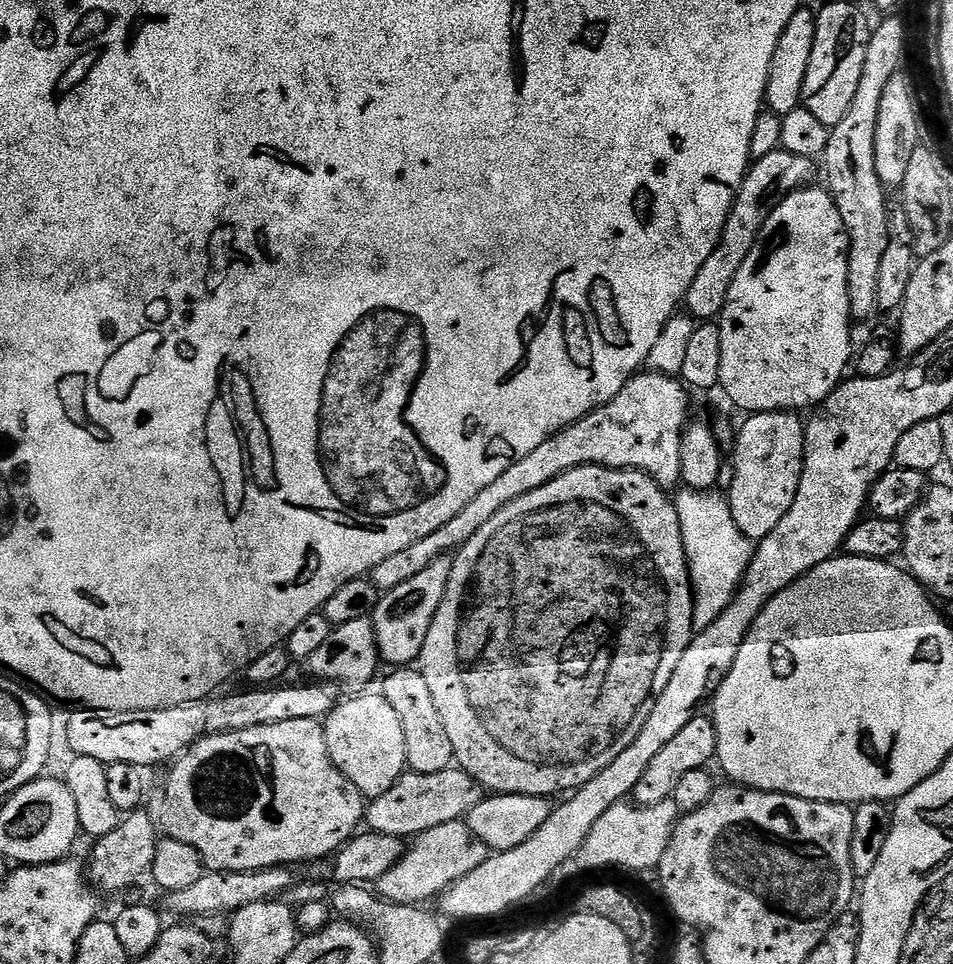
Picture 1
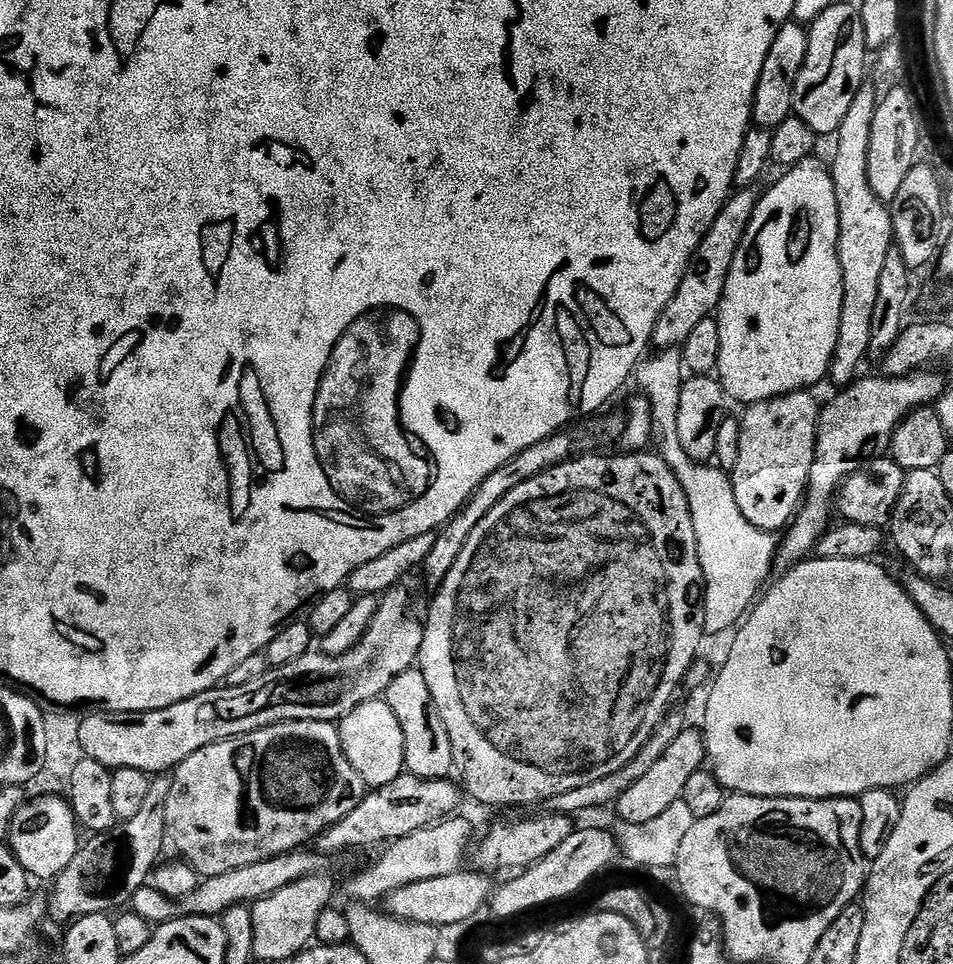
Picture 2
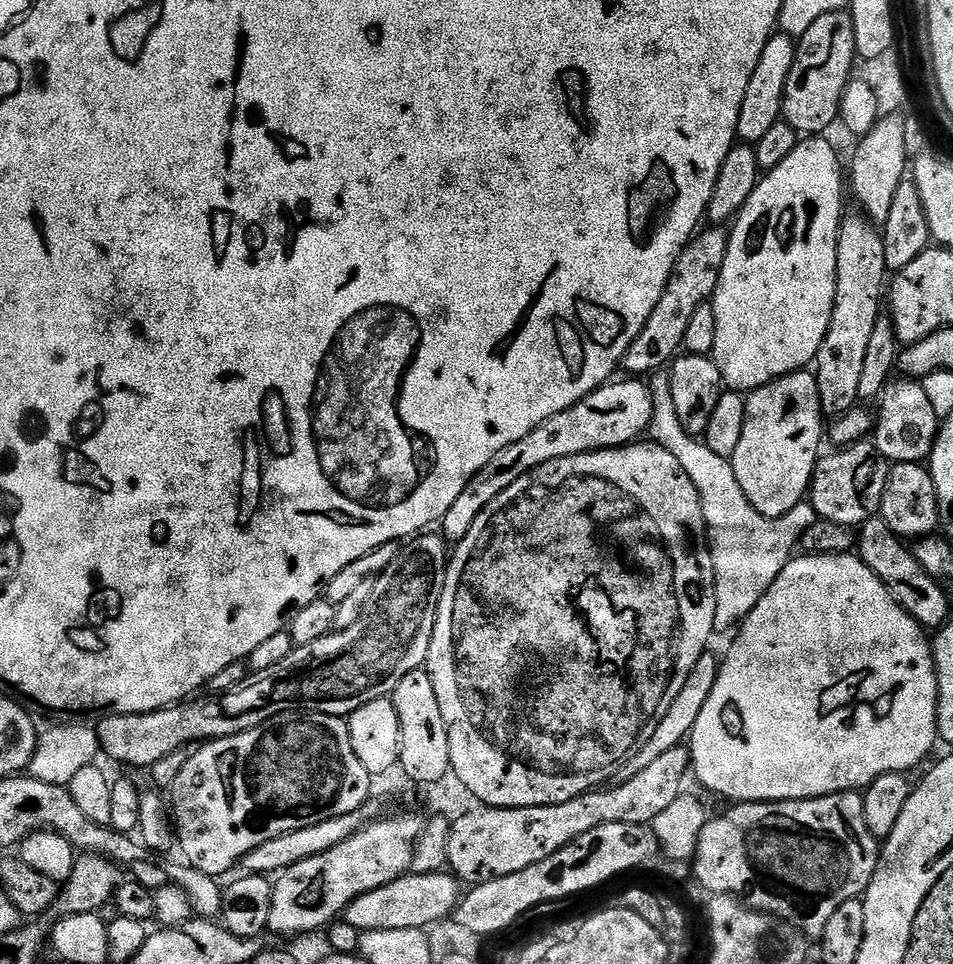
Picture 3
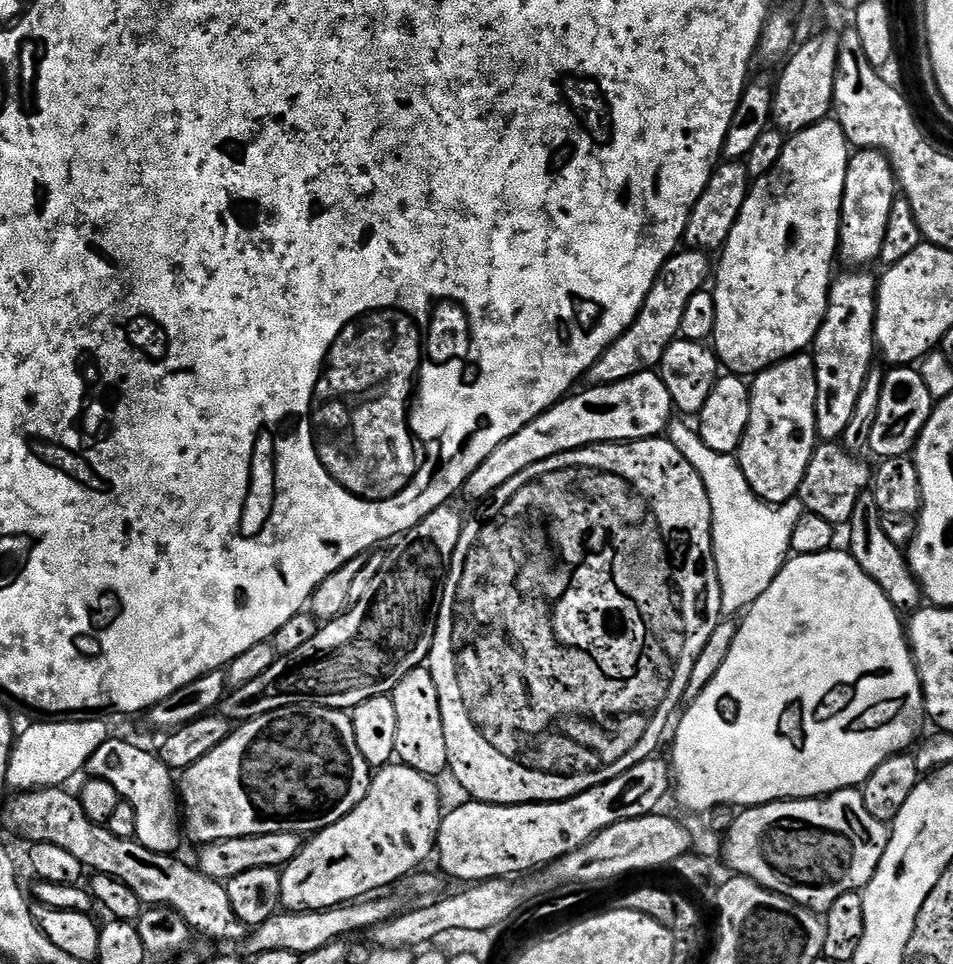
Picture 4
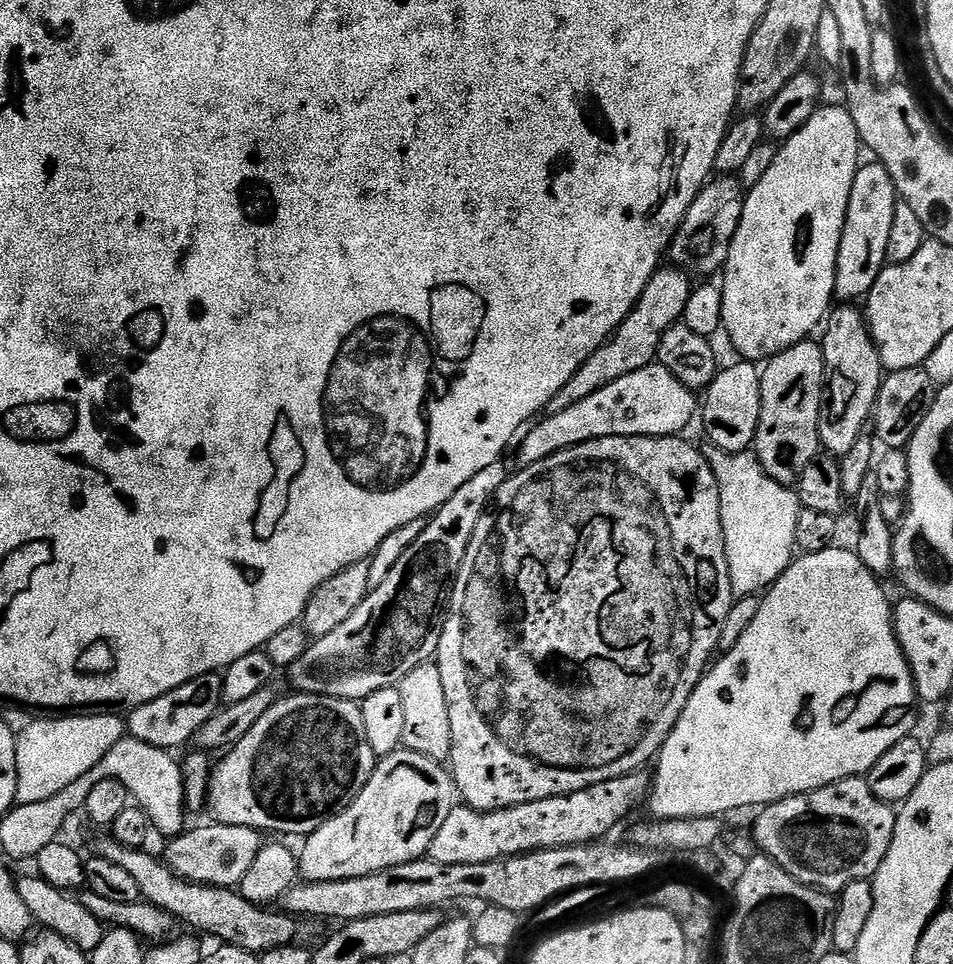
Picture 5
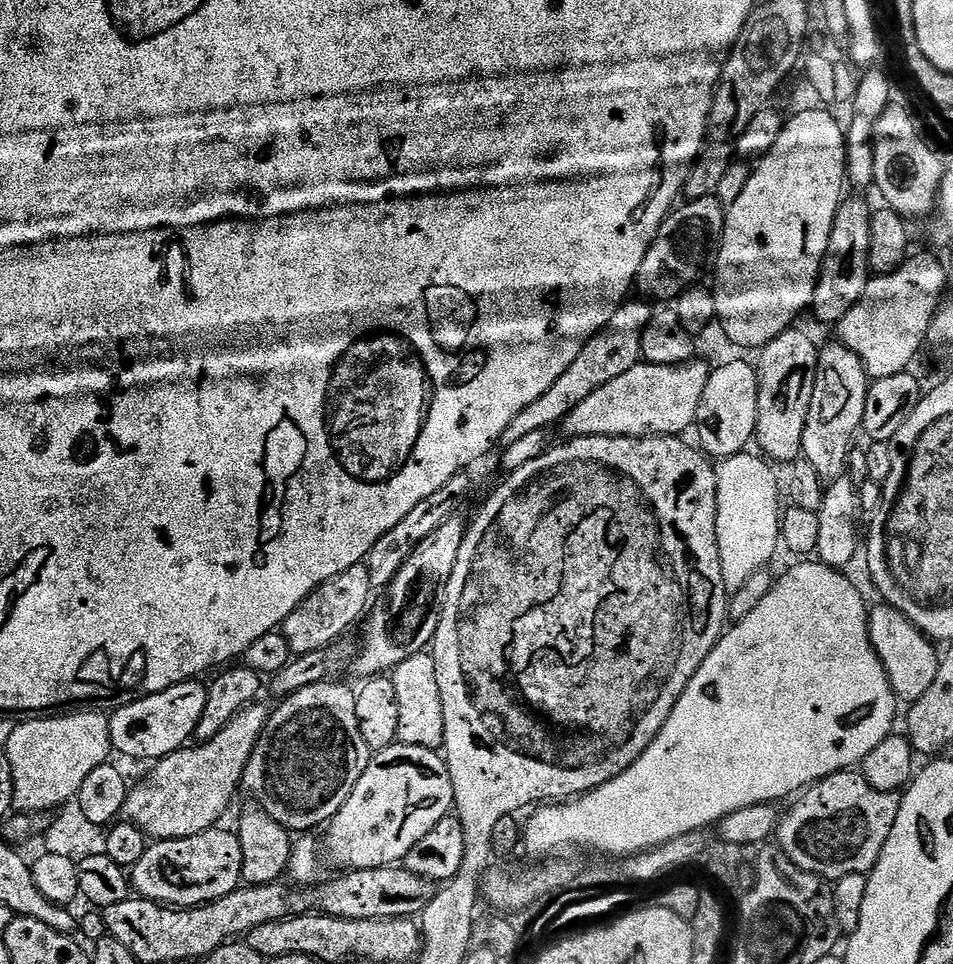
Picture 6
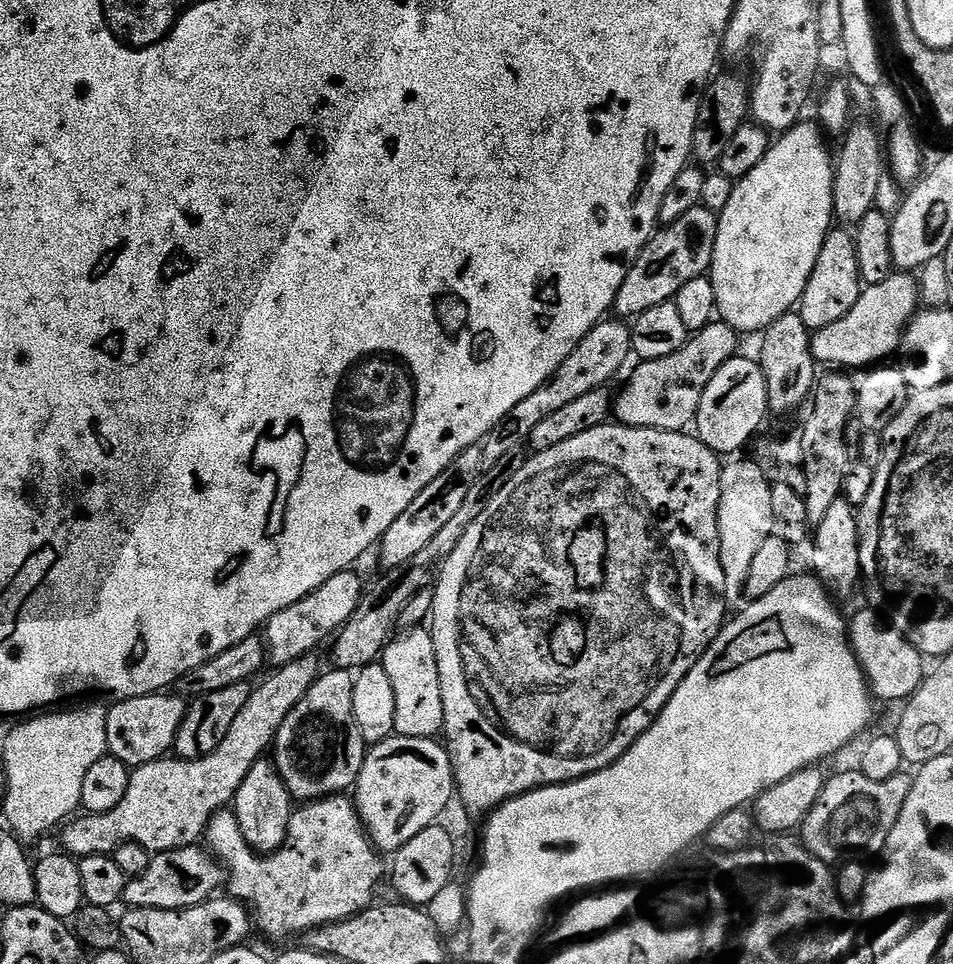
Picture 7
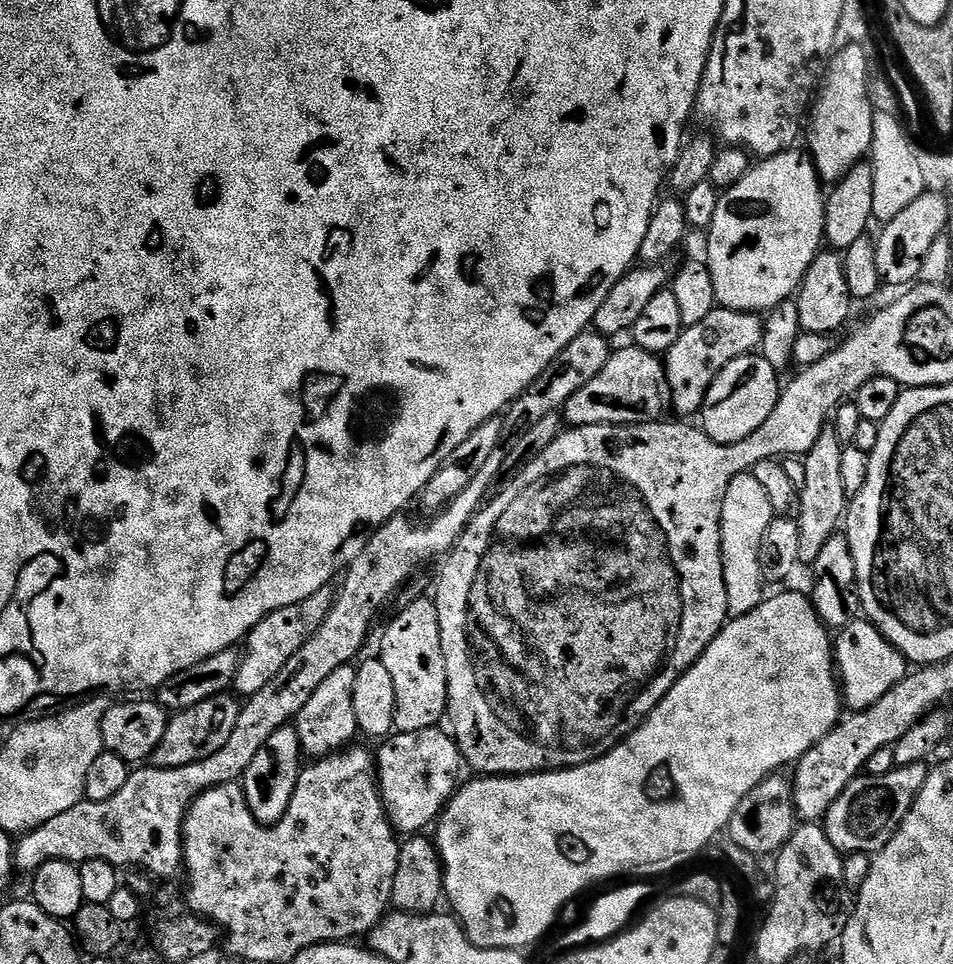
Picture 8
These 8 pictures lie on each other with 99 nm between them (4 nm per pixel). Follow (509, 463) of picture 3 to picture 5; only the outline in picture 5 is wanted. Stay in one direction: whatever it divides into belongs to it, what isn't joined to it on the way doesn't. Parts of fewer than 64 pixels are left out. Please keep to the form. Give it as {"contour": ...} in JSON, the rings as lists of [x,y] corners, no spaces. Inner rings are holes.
{"contour":[[[653,362],[647,368],[638,370],[634,374],[626,374],[626,378],[618,378],[618,382],[610,382],[610,386],[602,386],[602,390],[590,394],[590,398],[582,398],[582,402],[578,402],[566,410],[545,415],[543,419],[536,422],[541,422],[541,424],[533,423],[523,433],[523,436],[525,435],[524,441],[522,441],[523,436],[519,441],[519,444],[521,443],[521,461],[519,463],[524,466],[537,464],[567,448],[573,448],[591,440],[610,438],[611,436],[659,438],[661,436],[675,436],[683,433],[682,430],[691,422],[692,415],[695,417],[698,412],[698,400],[695,400],[692,396],[695,395],[691,389],[685,388],[669,372],[660,367],[659,363]]]}

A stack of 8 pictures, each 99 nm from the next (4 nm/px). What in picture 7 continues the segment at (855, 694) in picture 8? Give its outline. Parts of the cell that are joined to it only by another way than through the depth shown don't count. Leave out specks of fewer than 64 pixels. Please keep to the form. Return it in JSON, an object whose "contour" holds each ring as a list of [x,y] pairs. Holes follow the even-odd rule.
{"contour":[[[867,606],[861,612],[850,616],[848,624],[848,640],[852,644],[852,652],[864,671],[864,678],[875,699],[900,700],[907,702],[924,681],[926,675],[925,657],[913,646],[905,636],[893,628],[891,623],[880,621],[875,607]]]}

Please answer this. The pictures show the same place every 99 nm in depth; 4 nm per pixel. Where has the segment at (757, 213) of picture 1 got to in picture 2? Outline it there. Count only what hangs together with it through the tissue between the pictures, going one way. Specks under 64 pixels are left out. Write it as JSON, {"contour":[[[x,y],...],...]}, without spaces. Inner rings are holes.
{"contour":[[[755,187],[742,188],[733,191],[732,195],[725,200],[724,209],[718,214],[718,218],[714,218],[710,230],[702,238],[702,242],[698,246],[696,253],[692,255],[692,261],[689,262],[688,268],[684,271],[684,277],[674,294],[674,298],[670,298],[670,302],[666,302],[666,310],[662,310],[662,314],[654,326],[651,343],[653,349],[680,348],[686,342],[686,338],[690,338],[693,330],[703,320],[709,319],[719,309],[722,302],[722,294],[726,290],[726,278],[730,274],[730,266],[734,266],[734,254],[738,250],[738,246],[750,226],[750,218],[756,209],[758,199],[758,192],[756,191]]]}

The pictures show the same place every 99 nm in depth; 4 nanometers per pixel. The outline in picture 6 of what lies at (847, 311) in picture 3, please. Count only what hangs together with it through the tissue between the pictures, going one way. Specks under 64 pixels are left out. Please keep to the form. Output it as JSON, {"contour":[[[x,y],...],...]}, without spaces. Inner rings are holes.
{"contour":[[[839,342],[819,349],[820,361],[816,367],[814,394],[806,418],[806,430],[802,434],[802,456],[817,472],[822,482],[840,478],[846,470],[850,451],[848,443],[855,432],[861,431],[866,410],[866,394],[870,377],[862,366],[858,354]]]}

